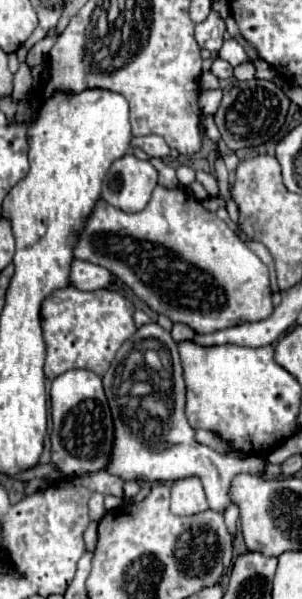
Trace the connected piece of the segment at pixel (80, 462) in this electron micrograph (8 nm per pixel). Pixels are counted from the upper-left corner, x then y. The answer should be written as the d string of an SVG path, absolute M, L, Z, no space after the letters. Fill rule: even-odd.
M71 369L51 383L51 459L67 477L79 477L107 467L113 441L113 421L101 377L87 369Z

